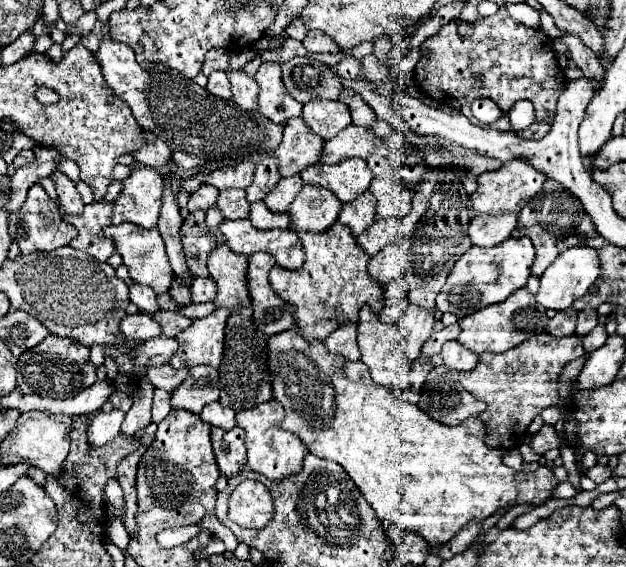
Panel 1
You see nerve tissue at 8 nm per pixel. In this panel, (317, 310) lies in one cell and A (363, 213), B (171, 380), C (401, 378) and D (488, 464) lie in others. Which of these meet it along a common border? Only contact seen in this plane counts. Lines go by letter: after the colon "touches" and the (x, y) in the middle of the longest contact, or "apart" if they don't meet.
A: touches (347, 228)
B: apart
C: touches (370, 309)
D: touches (307, 337)

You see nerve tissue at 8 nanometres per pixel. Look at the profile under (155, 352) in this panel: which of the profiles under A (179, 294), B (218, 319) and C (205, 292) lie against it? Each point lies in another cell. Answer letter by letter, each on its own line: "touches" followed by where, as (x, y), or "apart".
A: apart
B: touches (175, 351)
C: apart

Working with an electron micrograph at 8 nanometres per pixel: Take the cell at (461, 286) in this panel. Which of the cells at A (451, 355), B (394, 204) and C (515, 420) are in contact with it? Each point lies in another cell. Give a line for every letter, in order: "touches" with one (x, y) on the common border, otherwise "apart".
A: apart
B: apart
C: apart

